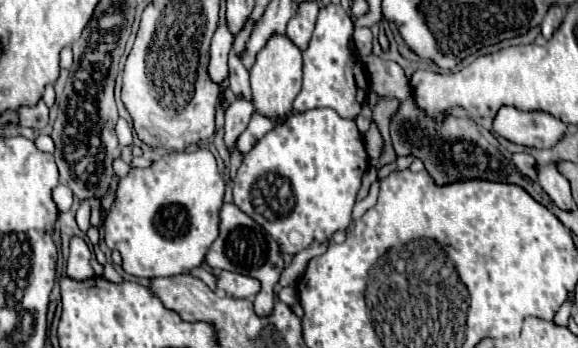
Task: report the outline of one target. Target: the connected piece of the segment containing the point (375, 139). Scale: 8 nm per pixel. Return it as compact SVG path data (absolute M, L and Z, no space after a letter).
M375 121L371 123L371 127L369 127L369 131L363 135L363 139L365 139L365 147L367 147L367 151L369 151L369 157L371 157L371 159L379 159L379 157L383 155L383 137L381 137L381 133L379 133Z

